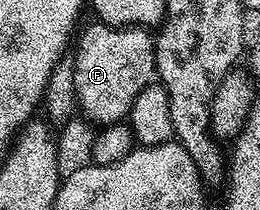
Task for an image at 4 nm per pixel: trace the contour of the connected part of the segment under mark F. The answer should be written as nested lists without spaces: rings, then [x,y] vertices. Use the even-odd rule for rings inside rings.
[[[94,21],[94,26],[89,26],[76,39],[77,54],[72,55],[75,68],[75,92],[80,113],[90,123],[98,127],[109,126],[113,123],[128,119],[129,110],[135,104],[135,96],[143,92],[154,81],[157,73],[155,64],[155,42],[150,31],[135,26],[107,26],[104,22]]]

